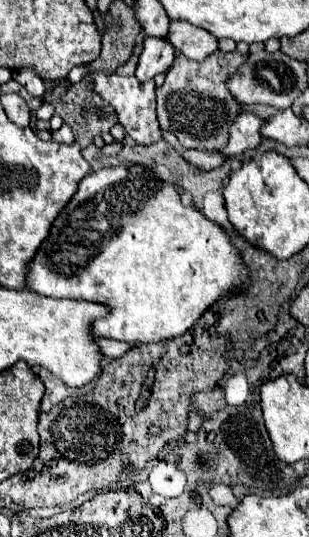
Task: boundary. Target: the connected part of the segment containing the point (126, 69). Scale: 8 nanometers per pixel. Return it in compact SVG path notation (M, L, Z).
M143 43L137 44L134 47L133 52L132 52L129 60L127 61L127 63L119 66L115 72L117 74L123 75L123 76L134 75L136 65L137 65L137 62L139 60L139 56L140 56L140 53L142 52L142 49L143 49Z

